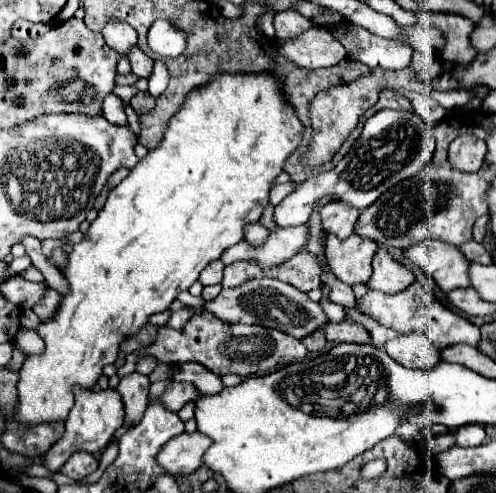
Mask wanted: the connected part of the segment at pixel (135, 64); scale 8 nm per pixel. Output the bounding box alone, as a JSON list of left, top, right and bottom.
[129,48,153,78]

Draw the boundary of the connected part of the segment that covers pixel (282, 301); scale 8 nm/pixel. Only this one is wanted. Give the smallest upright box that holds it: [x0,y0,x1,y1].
[205,278,329,338]

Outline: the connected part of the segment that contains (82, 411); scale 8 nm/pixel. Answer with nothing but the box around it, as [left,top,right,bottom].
[43,388,125,472]

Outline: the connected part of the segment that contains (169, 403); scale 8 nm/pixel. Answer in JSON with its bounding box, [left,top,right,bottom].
[161,382,197,412]

